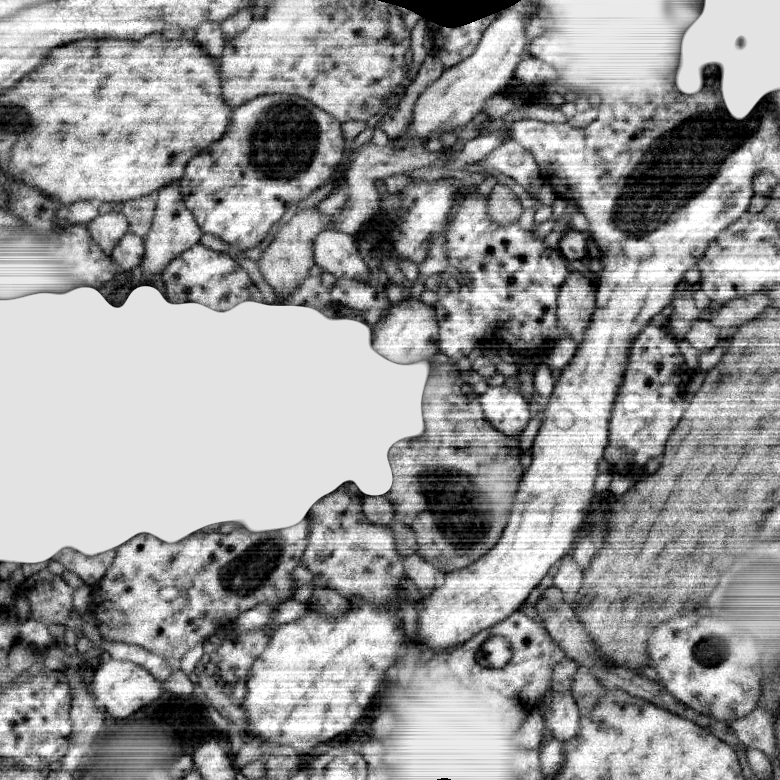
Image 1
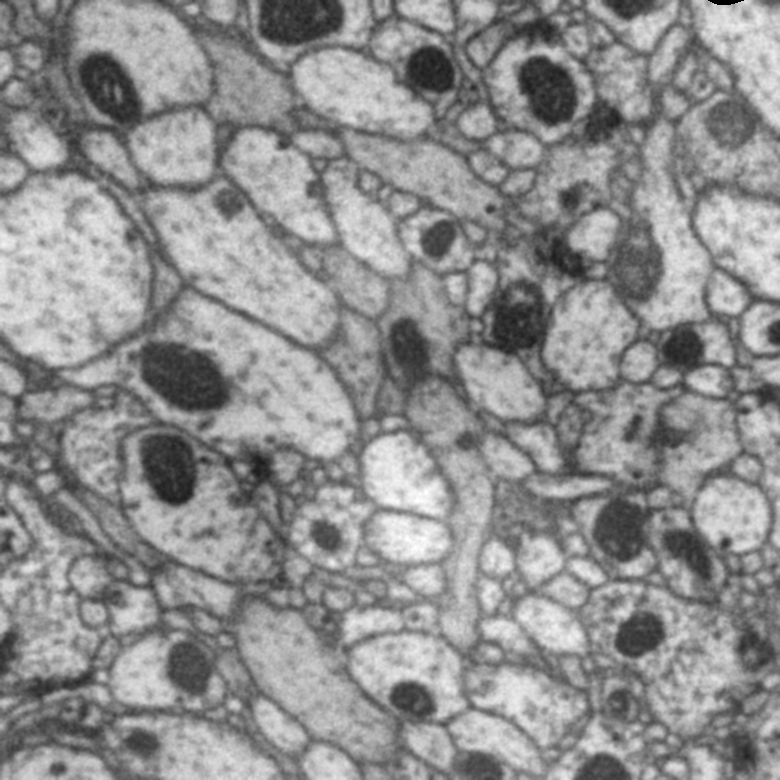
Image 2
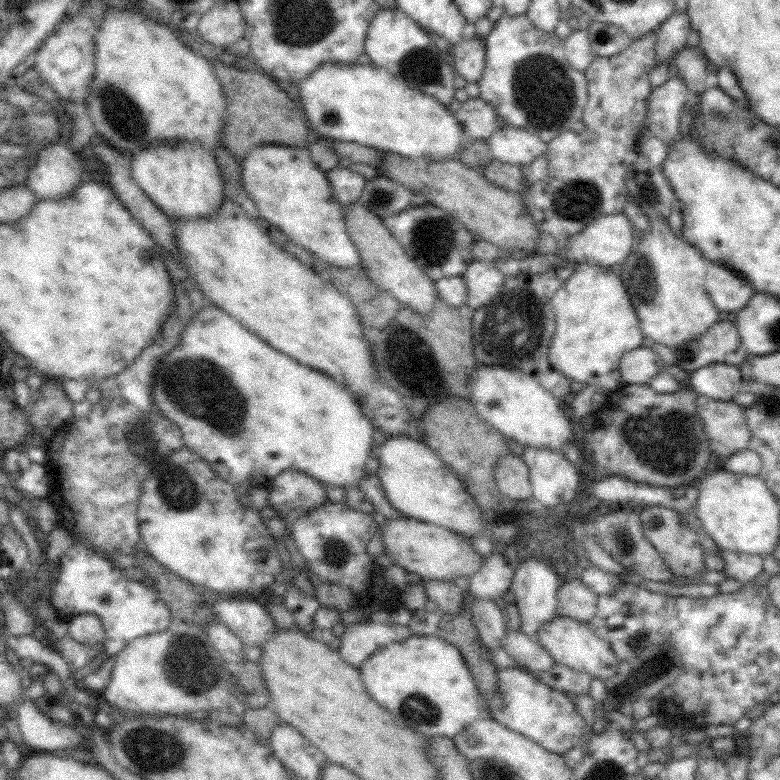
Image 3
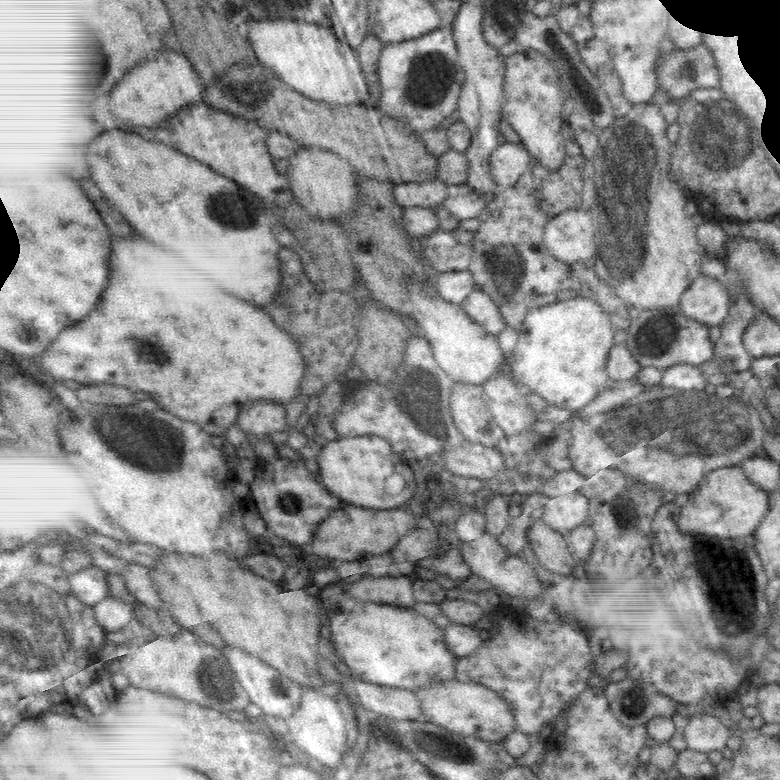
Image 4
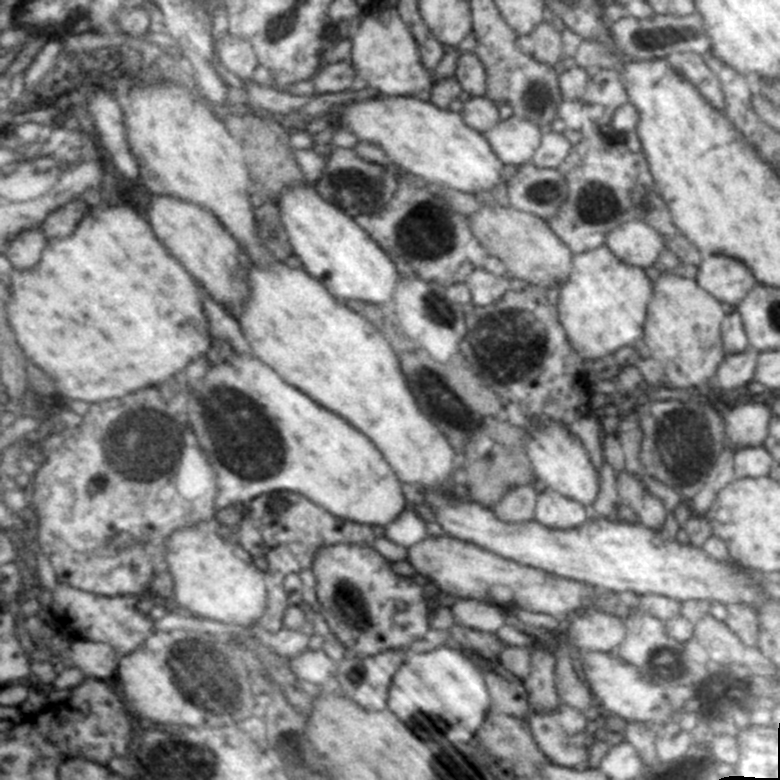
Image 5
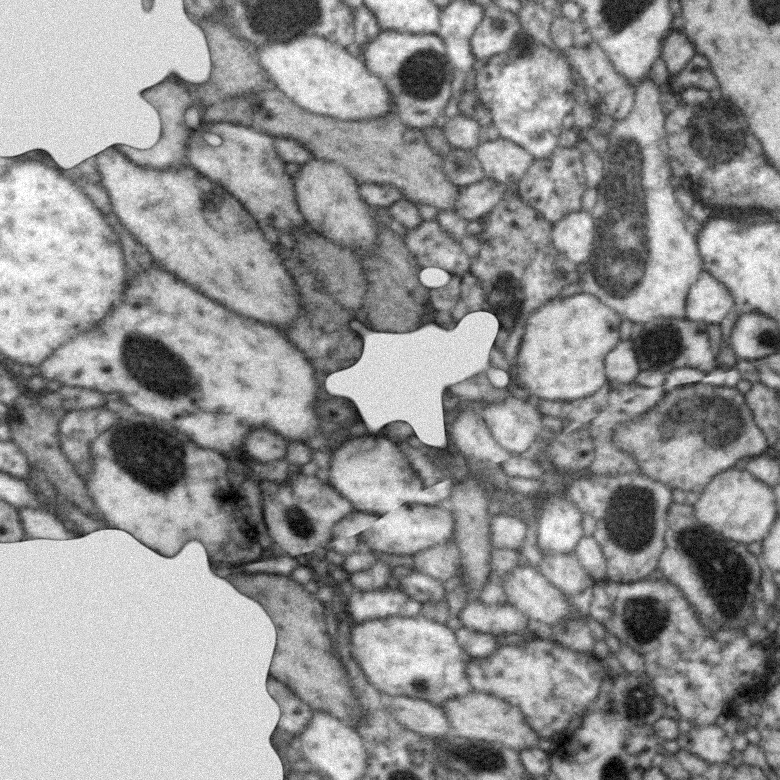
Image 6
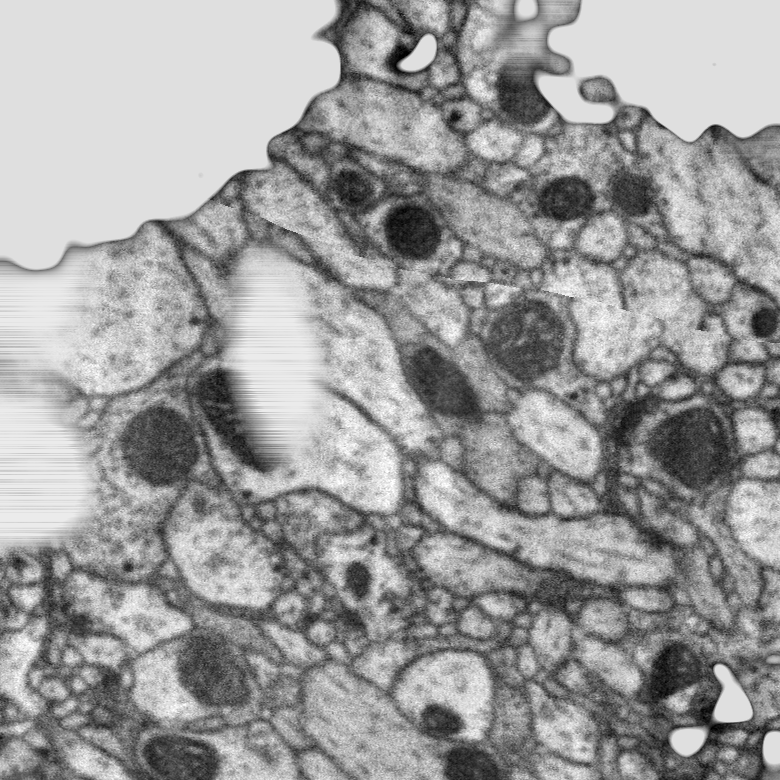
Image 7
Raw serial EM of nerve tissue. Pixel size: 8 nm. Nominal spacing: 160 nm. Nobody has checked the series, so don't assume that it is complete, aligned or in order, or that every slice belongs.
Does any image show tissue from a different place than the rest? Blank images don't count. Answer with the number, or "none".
1

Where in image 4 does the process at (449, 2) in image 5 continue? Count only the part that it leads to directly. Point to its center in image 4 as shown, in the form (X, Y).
(398, 13)

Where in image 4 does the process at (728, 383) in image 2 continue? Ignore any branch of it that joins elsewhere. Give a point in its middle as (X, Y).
(686, 377)

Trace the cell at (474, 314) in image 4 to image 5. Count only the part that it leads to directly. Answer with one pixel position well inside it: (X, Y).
(486, 289)

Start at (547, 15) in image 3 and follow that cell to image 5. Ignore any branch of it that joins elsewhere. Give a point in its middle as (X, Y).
(545, 45)

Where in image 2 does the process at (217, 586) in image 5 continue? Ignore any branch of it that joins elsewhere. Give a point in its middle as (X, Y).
(181, 496)

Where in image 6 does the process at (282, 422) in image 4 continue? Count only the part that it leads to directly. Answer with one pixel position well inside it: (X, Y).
(265, 446)

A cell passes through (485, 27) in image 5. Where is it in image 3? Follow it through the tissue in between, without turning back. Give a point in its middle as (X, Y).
(527, 77)

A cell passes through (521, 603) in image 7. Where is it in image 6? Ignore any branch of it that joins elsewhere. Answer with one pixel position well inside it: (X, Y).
(508, 535)

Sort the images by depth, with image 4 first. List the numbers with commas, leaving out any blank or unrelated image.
4, 6, 2, 3, 7, 5

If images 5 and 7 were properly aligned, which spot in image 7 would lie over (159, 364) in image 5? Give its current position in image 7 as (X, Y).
(176, 368)

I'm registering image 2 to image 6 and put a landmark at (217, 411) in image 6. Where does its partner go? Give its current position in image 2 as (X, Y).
(231, 406)

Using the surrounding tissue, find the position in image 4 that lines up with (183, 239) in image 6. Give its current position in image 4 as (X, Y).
(186, 239)

